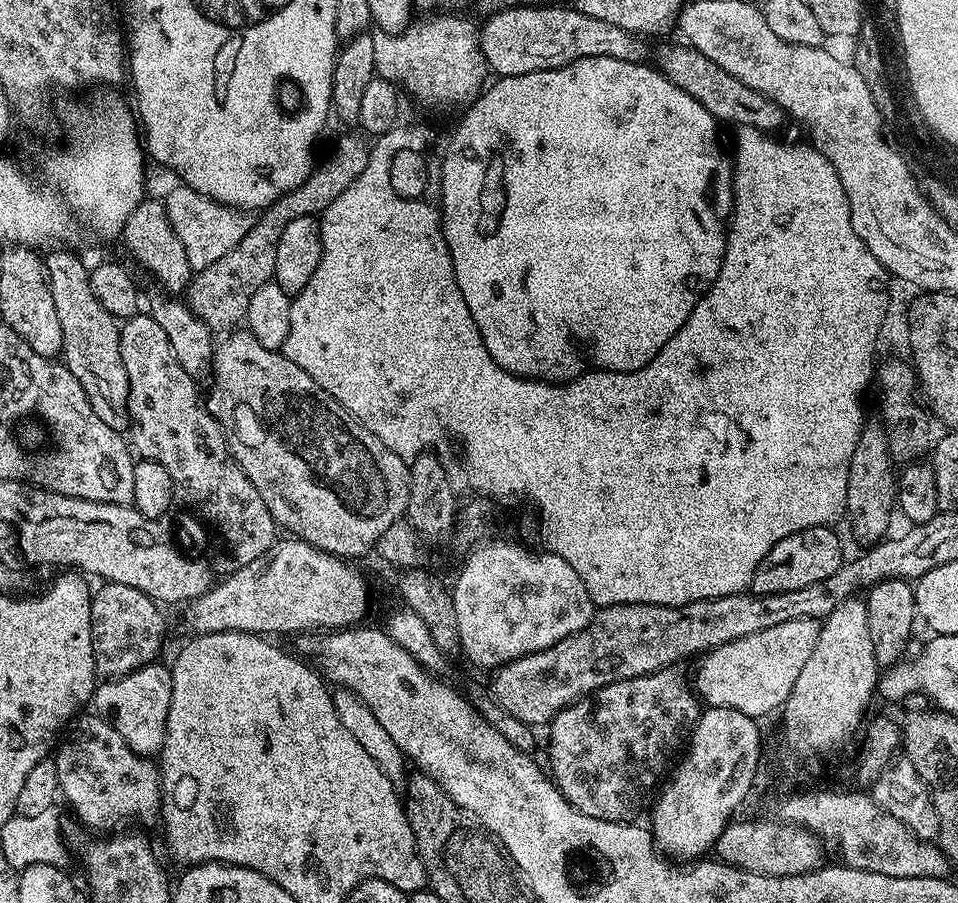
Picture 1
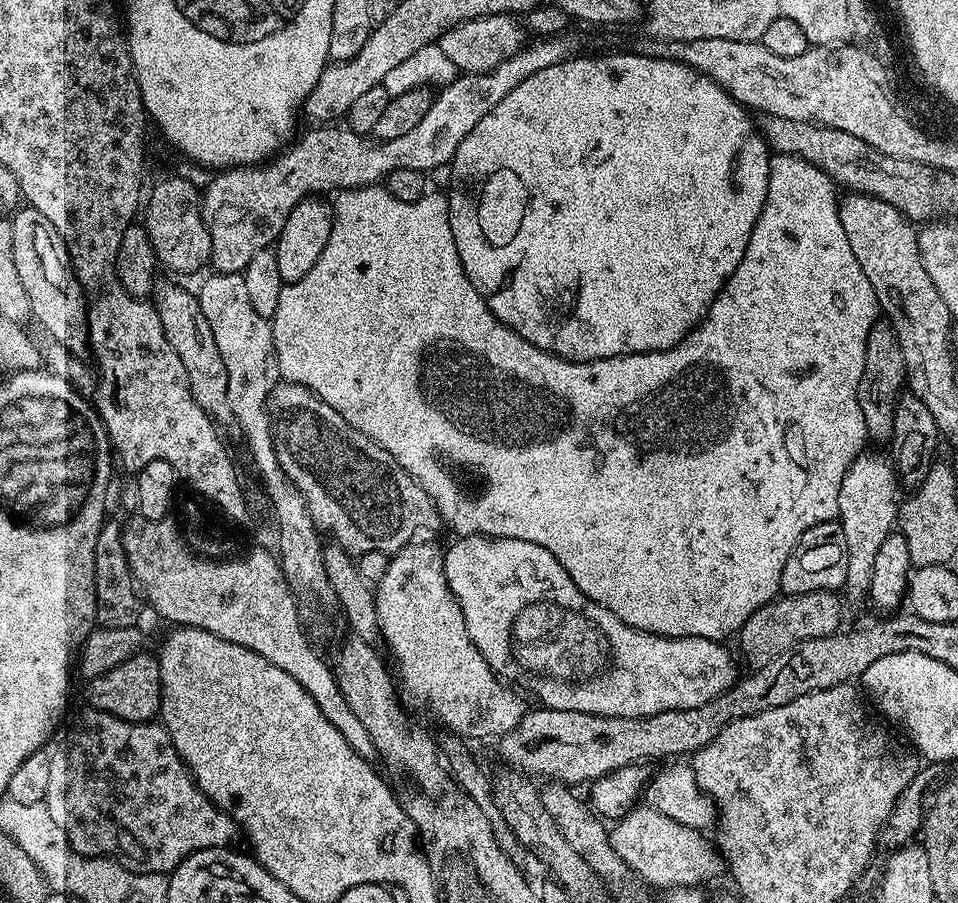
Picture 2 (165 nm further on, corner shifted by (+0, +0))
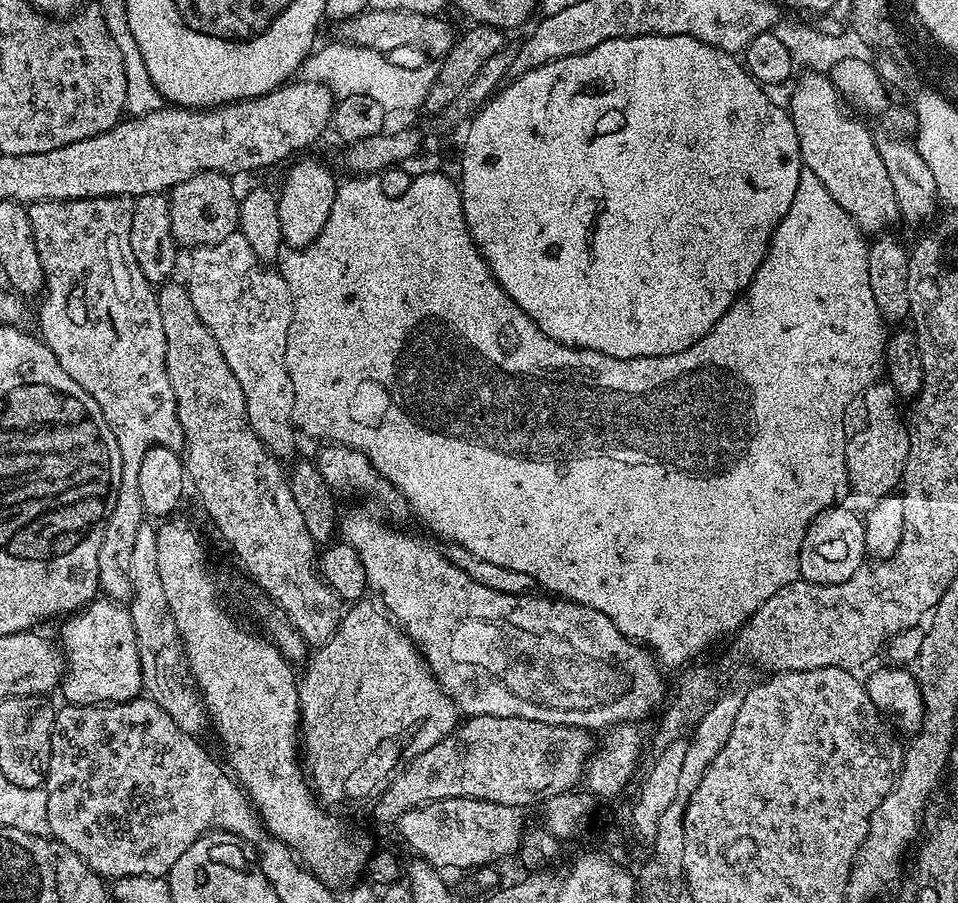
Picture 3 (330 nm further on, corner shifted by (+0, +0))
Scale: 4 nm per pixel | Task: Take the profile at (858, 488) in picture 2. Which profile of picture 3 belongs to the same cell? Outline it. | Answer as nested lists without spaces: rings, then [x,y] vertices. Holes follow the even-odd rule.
[[[877,382],[866,386],[852,400],[846,417],[846,439],[844,442],[844,457],[846,458],[846,470],[848,471],[848,483],[853,493],[864,499],[864,502],[881,500],[884,496],[895,493],[901,483],[904,474],[904,459],[910,450],[910,438],[908,437],[909,425],[900,417],[898,397],[891,384]]]

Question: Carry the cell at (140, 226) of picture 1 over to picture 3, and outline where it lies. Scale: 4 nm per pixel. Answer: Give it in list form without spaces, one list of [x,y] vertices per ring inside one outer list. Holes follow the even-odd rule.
[[[199,172],[194,178],[186,178],[167,193],[170,206],[170,230],[181,249],[195,250],[222,242],[240,226],[240,200],[232,189],[227,175],[222,172]]]

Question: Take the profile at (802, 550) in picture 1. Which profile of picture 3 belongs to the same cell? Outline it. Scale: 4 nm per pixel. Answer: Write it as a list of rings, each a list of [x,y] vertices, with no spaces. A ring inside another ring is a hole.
[[[833,506],[820,512],[810,522],[802,538],[800,574],[812,584],[837,584],[846,582],[860,564],[865,563],[864,522],[845,506]]]

